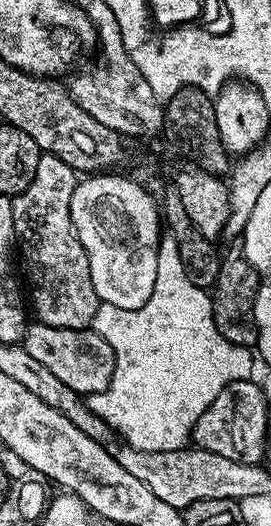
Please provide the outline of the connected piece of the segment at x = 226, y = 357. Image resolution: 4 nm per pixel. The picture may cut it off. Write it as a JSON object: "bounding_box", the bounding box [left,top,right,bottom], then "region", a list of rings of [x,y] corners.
{"bounding_box":[87,235,253,453],"region":[[[170,235],[165,236],[160,243],[158,279],[154,283],[150,299],[146,299],[146,303],[137,309],[119,309],[102,303],[96,308],[90,328],[93,333],[102,335],[106,343],[110,343],[116,366],[107,389],[87,398],[87,408],[109,430],[120,429],[121,435],[128,440],[125,442],[142,453],[185,448],[193,436],[196,420],[211,407],[220,392],[230,383],[246,381],[253,376],[253,350],[231,345],[220,334],[212,318],[211,296],[190,283],[186,267],[182,267],[182,255],[178,255],[176,240]]]}

